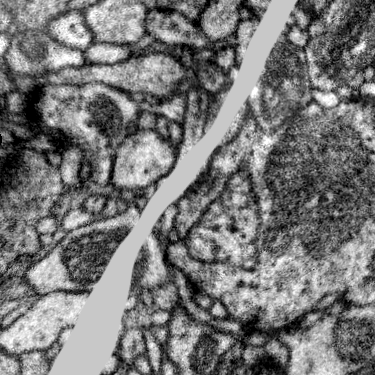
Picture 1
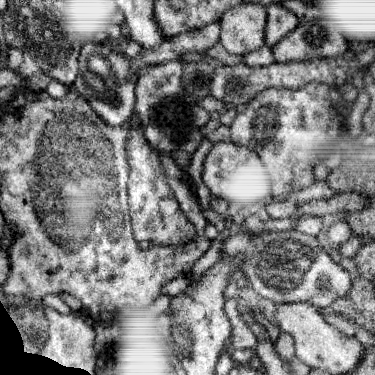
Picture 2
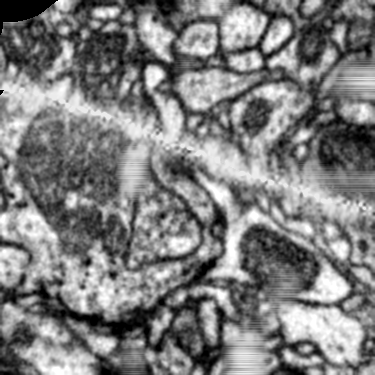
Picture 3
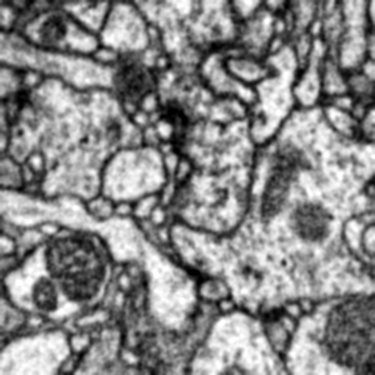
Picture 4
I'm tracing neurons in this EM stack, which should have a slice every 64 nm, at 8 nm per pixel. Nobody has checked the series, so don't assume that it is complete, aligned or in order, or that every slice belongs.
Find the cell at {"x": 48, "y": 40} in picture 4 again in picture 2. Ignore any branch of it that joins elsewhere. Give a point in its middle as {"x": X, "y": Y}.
{"x": 323, "y": 39}

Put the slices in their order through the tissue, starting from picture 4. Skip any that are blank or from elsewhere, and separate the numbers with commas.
4, 2, 1, 3

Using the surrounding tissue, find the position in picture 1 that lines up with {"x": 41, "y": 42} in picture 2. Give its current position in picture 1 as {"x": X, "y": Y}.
{"x": 346, "y": 56}

